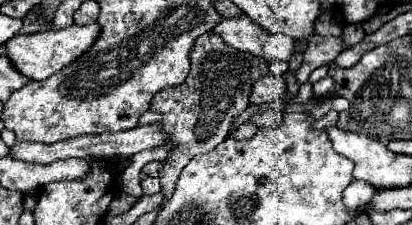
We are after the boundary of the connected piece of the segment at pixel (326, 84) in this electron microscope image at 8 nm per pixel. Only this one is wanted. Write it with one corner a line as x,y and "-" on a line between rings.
325,76
323,80
319,80
317,84
313,84
313,94
315,96
323,96
323,94
327,94
327,92
331,92
335,86
333,86
333,78
331,76

